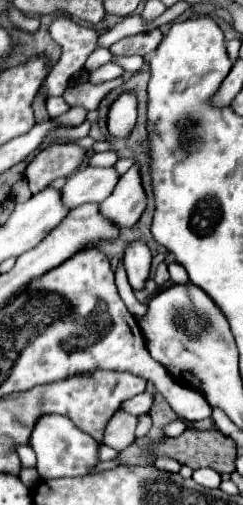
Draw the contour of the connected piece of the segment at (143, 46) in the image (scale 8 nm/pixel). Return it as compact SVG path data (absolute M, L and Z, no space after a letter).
M154 29L148 33L124 37L124 39L116 41L110 47L110 51L114 55L146 55L146 53L152 53L160 45L160 41L162 41L162 33L160 33L160 29Z

